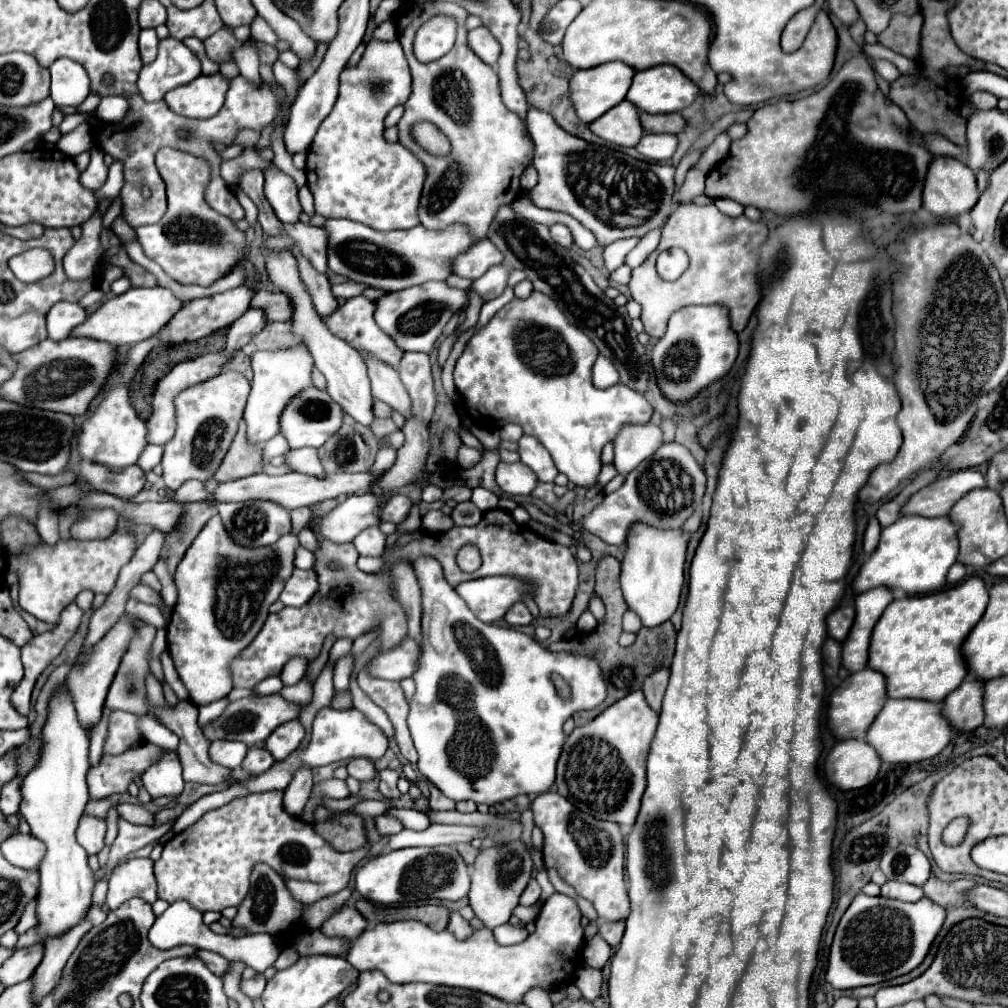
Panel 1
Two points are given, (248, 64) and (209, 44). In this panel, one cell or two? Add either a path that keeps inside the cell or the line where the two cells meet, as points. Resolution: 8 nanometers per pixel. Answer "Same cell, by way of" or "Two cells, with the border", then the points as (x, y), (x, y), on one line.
Two cells, with the border (234, 62), (234, 51), (236, 51), (236, 49), (239, 49), (241, 46), (250, 43)

